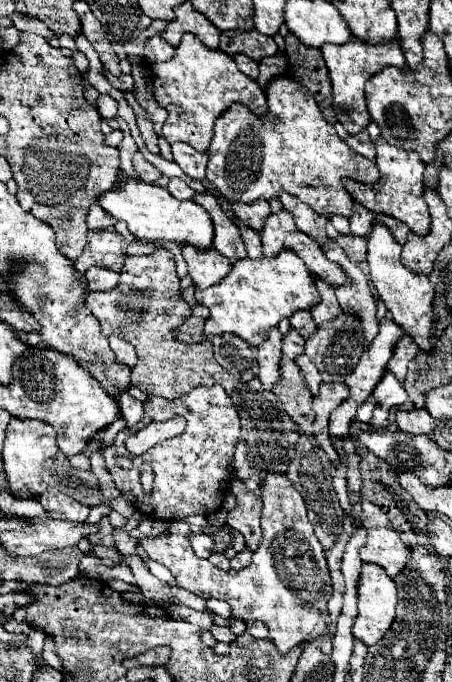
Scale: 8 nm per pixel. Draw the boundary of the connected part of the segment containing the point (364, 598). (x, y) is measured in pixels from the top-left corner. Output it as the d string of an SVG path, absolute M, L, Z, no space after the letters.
M365 562L361 566L361 578L357 582L357 604L359 604L359 614L353 624L353 636L371 646L377 640L381 640L383 634L391 628L397 606L397 586L385 574L385 570L381 570L381 566L373 566L371 562Z

